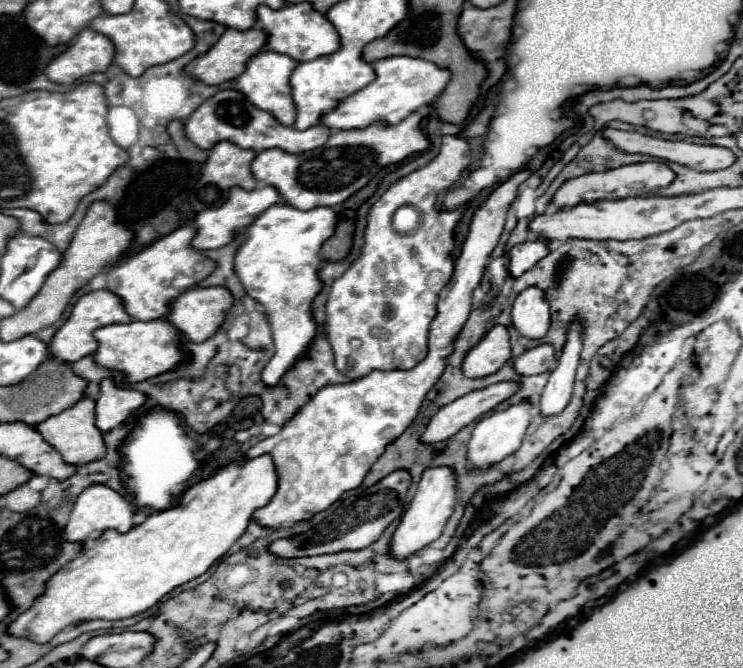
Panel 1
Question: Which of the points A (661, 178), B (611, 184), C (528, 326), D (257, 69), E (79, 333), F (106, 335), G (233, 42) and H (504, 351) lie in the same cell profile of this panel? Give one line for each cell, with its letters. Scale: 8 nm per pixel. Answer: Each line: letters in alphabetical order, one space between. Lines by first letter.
A B
C
D
E
F
G
H

